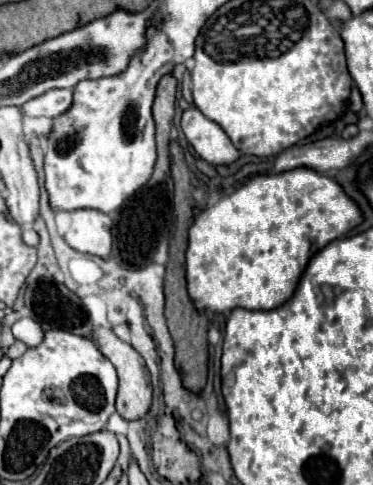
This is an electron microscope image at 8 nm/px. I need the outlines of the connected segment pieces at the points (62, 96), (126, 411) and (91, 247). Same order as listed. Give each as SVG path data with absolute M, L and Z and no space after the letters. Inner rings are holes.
M53 89L37 99L25 103L23 115L27 117L59 117L71 105L71 91L69 89Z
M95 329L95 339L99 343L99 351L113 363L113 367L117 369L119 375L119 393L117 393L117 413L127 419L127 421L137 421L143 419L149 409L151 409L151 401L153 401L153 387L151 387L151 379L149 379L149 371L145 367L143 357L125 341L121 341L111 329Z
M71 211L71 227L65 233L67 245L77 251L109 257L111 253L111 219L103 211Z

